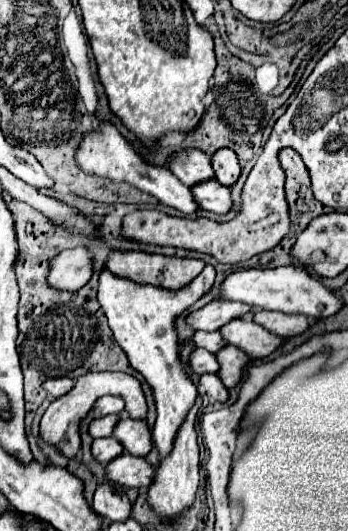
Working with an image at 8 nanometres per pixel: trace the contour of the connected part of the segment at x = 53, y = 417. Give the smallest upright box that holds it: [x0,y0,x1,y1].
[39,371,147,459]

